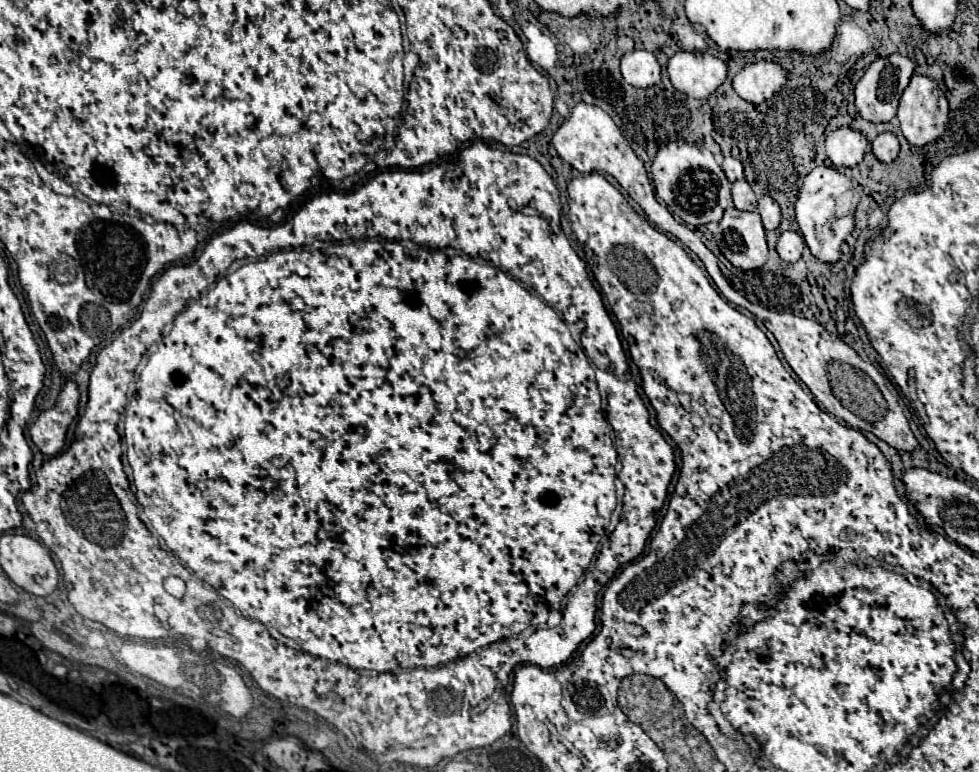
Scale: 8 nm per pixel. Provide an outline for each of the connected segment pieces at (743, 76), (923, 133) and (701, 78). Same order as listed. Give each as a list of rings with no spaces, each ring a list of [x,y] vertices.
[[[755,62],[745,66],[733,78],[733,90],[751,104],[769,100],[785,84],[785,72],[773,62]]]
[[[913,76],[899,100],[899,112],[897,112],[905,140],[911,146],[919,146],[919,148],[937,140],[945,132],[947,116],[949,116],[949,104],[947,104],[943,90],[937,86],[937,82],[925,76]]]
[[[681,50],[669,58],[667,74],[675,90],[701,100],[725,82],[727,64],[711,54]]]

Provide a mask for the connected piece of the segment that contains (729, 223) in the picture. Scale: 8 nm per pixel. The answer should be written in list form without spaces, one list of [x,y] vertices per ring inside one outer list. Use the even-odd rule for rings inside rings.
[[[727,208],[715,234],[721,254],[741,270],[757,270],[767,262],[767,242],[759,212]]]

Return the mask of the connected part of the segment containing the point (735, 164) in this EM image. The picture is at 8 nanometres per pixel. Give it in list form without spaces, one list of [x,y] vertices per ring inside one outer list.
[[[727,156],[727,158],[723,160],[721,168],[723,168],[723,172],[725,172],[725,176],[727,176],[727,180],[729,180],[729,182],[743,180],[743,166],[741,166],[741,162],[739,162],[737,158]]]

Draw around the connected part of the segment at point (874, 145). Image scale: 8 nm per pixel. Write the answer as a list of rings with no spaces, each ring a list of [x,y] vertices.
[[[891,132],[879,134],[879,136],[871,142],[871,152],[873,152],[873,156],[875,156],[879,162],[883,162],[883,164],[893,162],[893,160],[897,158],[897,154],[899,154],[899,140],[897,140],[897,136],[891,134]]]

